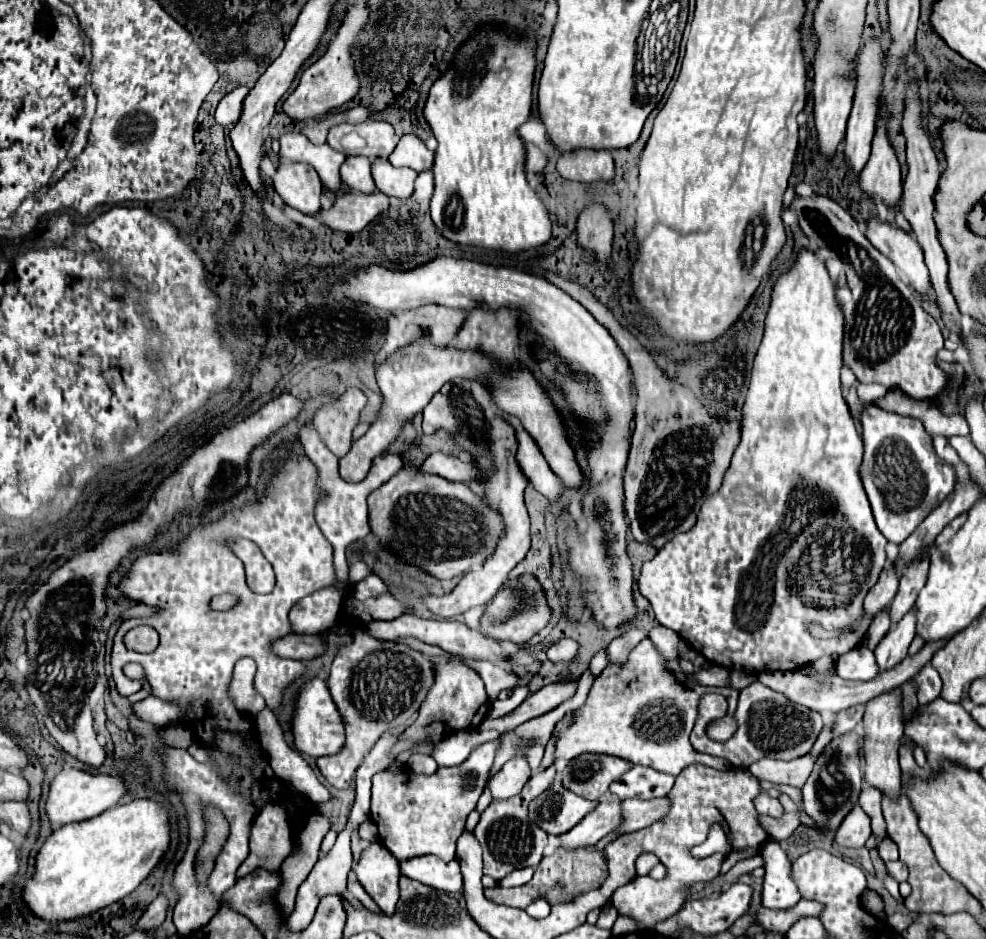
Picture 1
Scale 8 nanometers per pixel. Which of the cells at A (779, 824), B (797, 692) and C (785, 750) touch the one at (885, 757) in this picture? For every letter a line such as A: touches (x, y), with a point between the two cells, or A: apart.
A: apart
B: touches (881, 693)
C: apart

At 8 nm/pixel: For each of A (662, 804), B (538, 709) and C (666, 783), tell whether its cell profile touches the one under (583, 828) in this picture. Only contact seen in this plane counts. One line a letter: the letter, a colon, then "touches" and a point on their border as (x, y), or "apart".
A: touches (622, 815)
B: apart
C: touches (615, 795)

